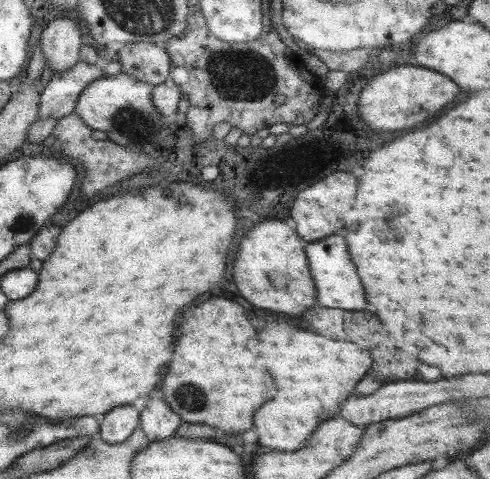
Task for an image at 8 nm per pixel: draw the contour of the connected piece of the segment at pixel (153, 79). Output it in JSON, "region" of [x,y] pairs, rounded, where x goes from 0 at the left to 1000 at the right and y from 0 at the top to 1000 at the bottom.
{"region":[[[300,88],[255,92],[239,115],[247,152],[259,152],[310,180],[345,169],[349,127],[339,102],[327,94]]]}

